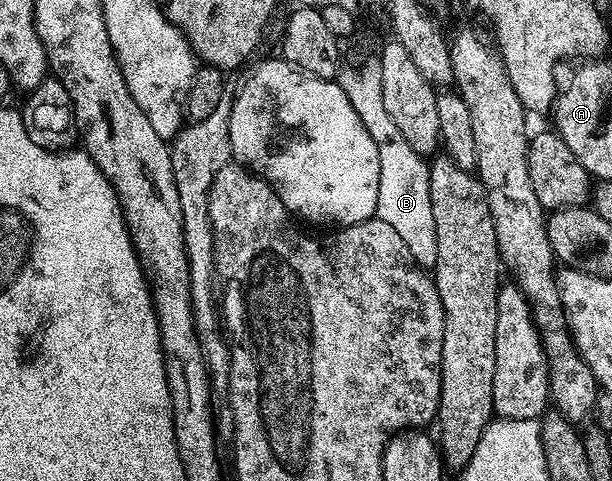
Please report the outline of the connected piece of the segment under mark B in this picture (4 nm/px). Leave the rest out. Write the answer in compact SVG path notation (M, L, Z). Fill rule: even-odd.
M425 157L416 159L416 164L388 164L388 184L384 186L382 172L382 192L378 192L378 206L375 219L387 222L398 230L406 250L414 250L412 255L417 263L436 263L436 227L434 210L430 210L430 182L428 181L428 164ZM386 190L386 192L384 192Z

